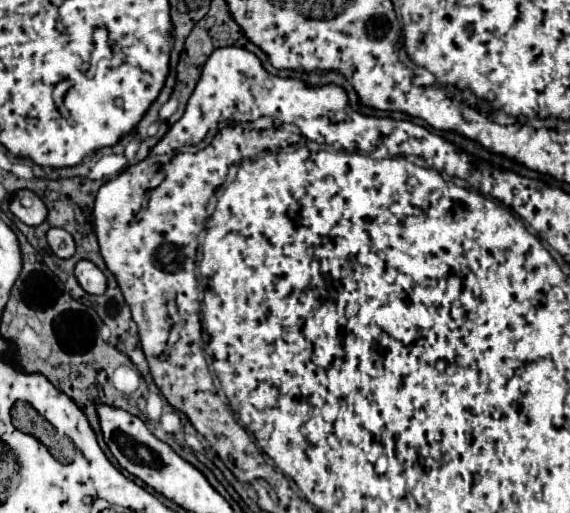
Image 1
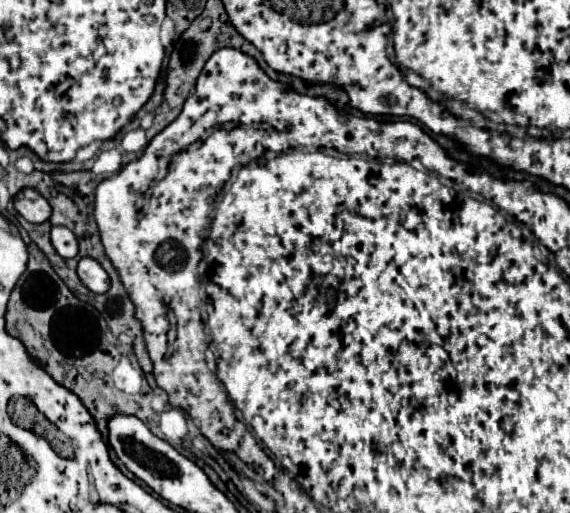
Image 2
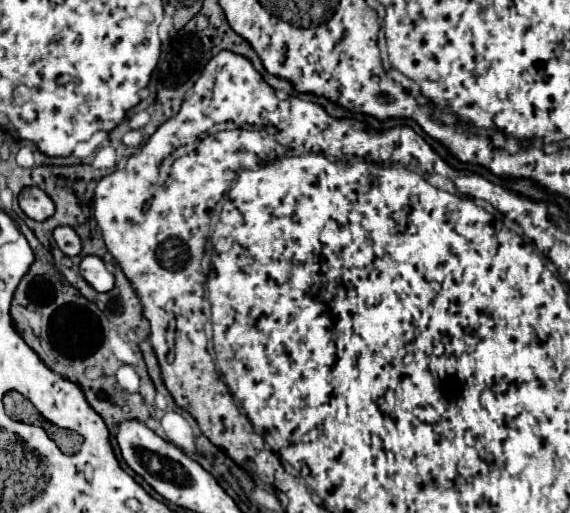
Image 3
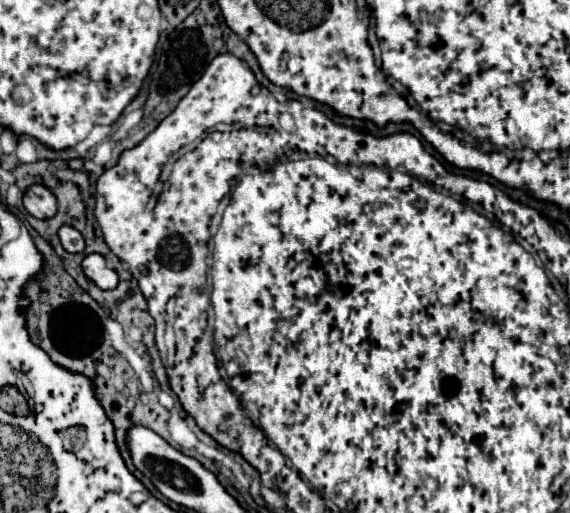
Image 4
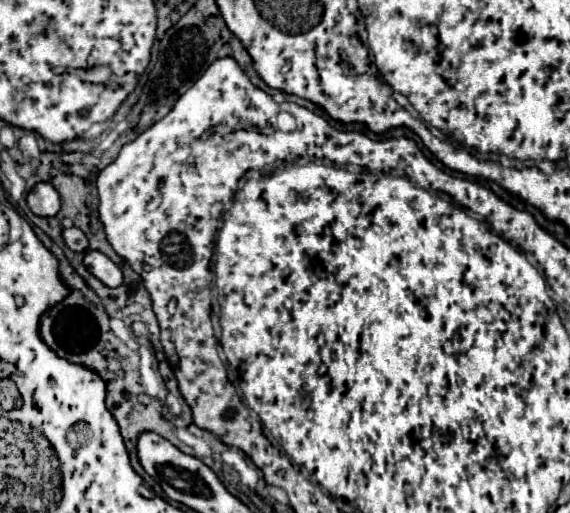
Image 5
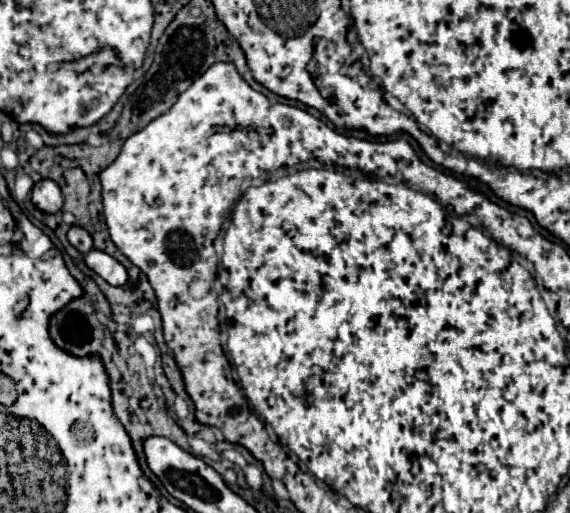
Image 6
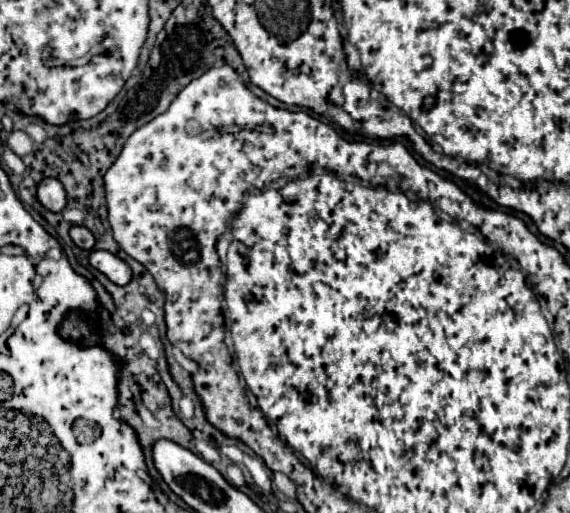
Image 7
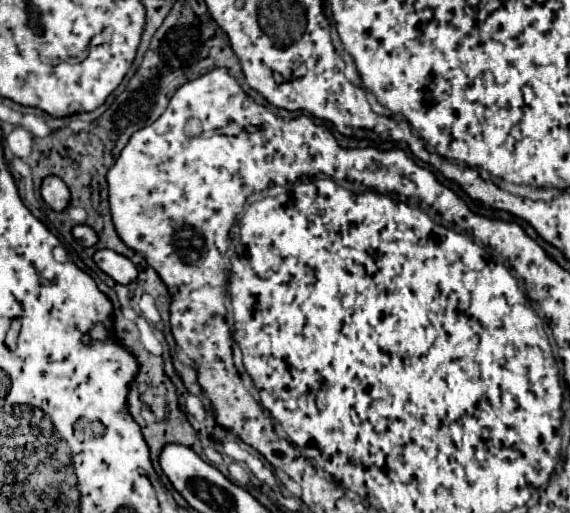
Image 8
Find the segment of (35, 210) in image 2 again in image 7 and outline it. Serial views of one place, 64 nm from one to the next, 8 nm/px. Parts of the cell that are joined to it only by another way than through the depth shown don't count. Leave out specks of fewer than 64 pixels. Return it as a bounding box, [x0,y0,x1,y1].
[38,178,66,212]

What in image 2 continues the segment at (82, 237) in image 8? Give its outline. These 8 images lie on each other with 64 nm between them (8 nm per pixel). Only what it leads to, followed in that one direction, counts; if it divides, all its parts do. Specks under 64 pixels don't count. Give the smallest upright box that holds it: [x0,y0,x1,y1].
[50,226,78,258]

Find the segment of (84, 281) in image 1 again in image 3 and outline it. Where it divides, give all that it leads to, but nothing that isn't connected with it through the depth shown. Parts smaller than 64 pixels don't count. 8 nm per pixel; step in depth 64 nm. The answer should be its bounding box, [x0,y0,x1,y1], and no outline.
[80,256,114,292]

